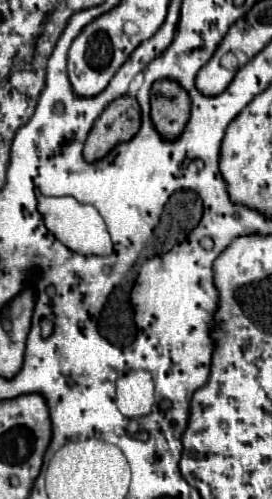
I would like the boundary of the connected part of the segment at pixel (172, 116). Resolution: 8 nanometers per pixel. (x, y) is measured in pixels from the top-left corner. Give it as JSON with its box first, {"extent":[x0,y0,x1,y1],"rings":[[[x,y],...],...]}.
{"extent":[151,79,191,141],"rings":[[[163,79],[153,83],[151,121],[163,139],[173,141],[183,133],[189,121],[189,111],[191,111],[191,99],[187,91],[181,89],[175,81]]]}

